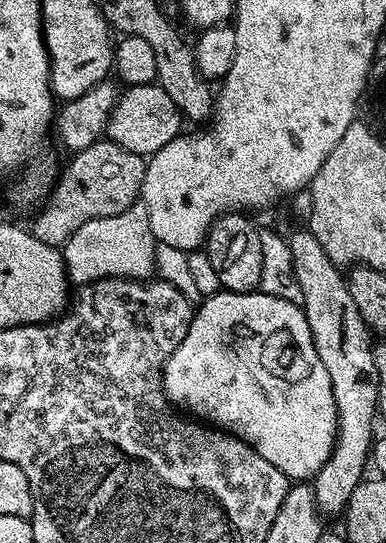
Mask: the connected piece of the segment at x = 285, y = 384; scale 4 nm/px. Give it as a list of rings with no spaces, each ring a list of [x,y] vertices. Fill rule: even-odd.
[[[221,289],[195,308],[182,345],[164,362],[164,395],[177,408],[189,407],[193,416],[203,417],[249,443],[289,481],[308,481],[316,476],[336,443],[334,389],[330,373],[314,349],[304,308],[259,290],[238,293]]]

